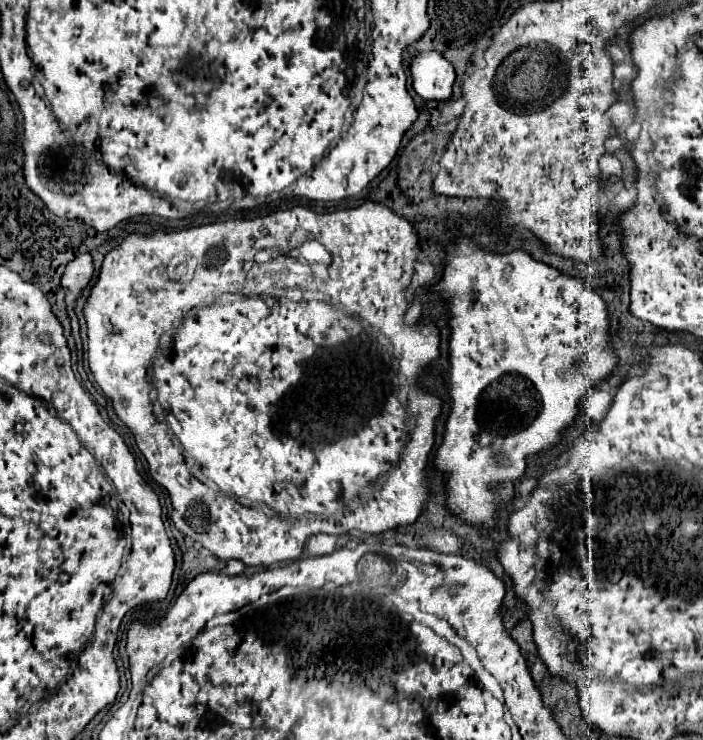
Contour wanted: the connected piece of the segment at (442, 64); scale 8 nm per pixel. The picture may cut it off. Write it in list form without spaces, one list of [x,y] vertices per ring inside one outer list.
[[[420,53],[412,59],[412,87],[424,101],[448,101],[456,79],[454,67],[440,53]]]

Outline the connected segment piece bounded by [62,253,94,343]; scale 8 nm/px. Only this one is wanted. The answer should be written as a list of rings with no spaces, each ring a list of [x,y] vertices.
[[[82,253],[78,255],[72,263],[68,263],[64,275],[62,275],[62,289],[66,293],[66,305],[68,305],[68,315],[72,319],[72,335],[76,337],[76,341],[80,343],[80,327],[78,327],[78,317],[76,317],[76,299],[80,297],[82,289],[90,283],[94,275],[94,263],[90,253]]]

